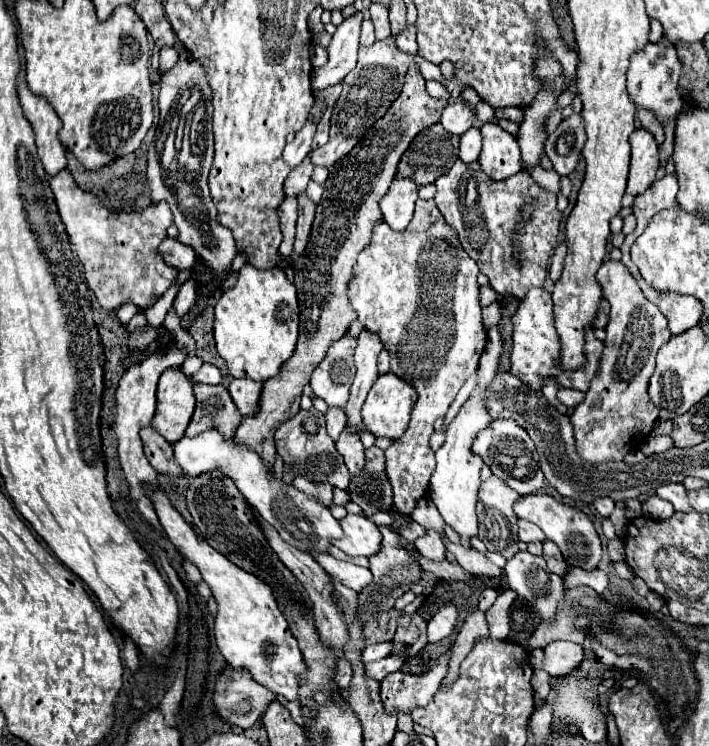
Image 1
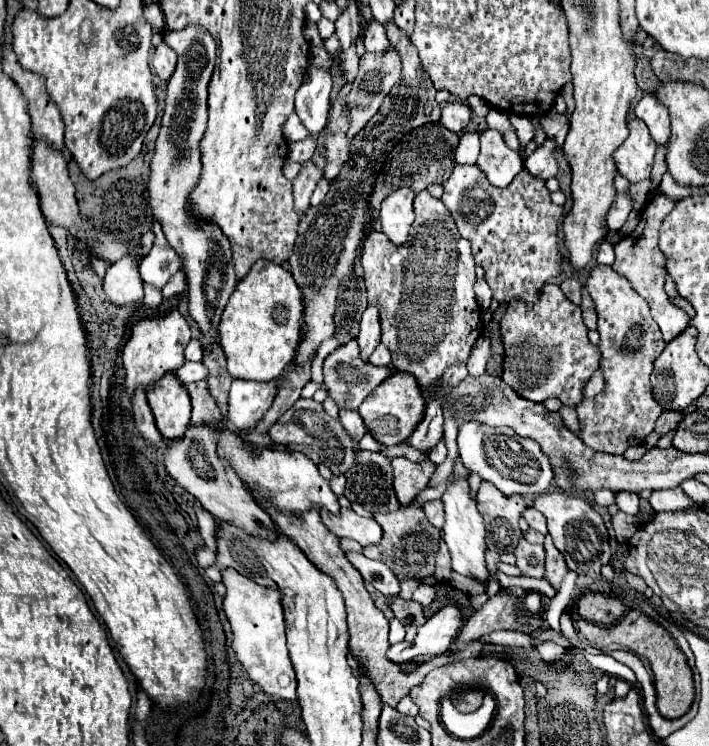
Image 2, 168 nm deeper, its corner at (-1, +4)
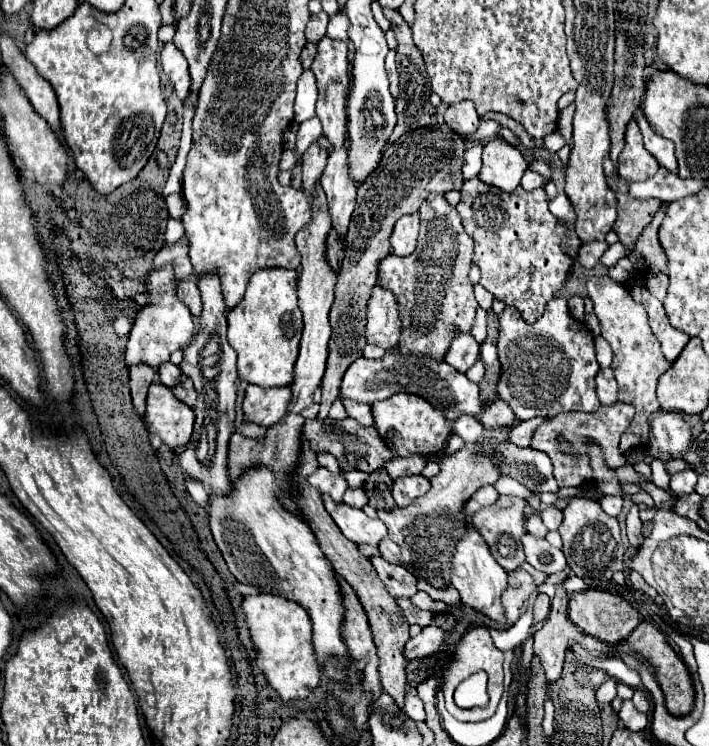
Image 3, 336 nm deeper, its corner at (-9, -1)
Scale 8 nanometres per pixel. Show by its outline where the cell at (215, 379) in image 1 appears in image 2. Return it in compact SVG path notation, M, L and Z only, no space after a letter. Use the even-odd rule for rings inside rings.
M185 362L175 374L183 384L187 384L187 382L197 382L197 380L207 380L209 370L203 362Z

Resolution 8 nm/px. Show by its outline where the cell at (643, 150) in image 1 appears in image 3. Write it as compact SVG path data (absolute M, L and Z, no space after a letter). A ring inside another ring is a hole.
M635 121L627 123L625 147L619 155L619 177L625 181L643 181L659 171L659 163L643 147L643 137Z

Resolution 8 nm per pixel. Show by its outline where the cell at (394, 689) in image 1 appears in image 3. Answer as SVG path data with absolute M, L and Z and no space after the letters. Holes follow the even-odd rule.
M521 567L515 569L515 571L509 571L507 573L507 581L509 581L509 587L507 591L503 593L501 601L503 601L503 607L505 607L505 617L507 617L507 625L513 625L529 607L529 595L537 589L533 577L523 571Z

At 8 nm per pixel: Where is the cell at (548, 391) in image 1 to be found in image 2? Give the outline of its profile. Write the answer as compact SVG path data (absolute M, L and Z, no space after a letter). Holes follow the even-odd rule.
M561 406L561 408L559 408L559 414L561 414L565 426L577 434L577 432L579 432L579 420L577 420L577 412L575 412L575 408Z

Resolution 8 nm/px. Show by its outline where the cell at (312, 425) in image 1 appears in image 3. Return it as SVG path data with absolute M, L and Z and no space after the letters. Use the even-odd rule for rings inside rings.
M311 419L305 421L303 425L303 433L307 435L307 439L311 439L311 447L313 451L329 451L337 457L341 471L365 471L365 473L373 473L375 469L385 467L387 461L391 461L395 455L393 451L387 447L387 443L381 439L381 435L377 433L375 427L363 427L359 425L355 419L343 419L343 421L335 421L335 419Z

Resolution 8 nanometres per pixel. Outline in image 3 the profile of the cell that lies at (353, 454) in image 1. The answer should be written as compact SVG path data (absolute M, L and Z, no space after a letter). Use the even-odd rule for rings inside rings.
M341 399L341 403L345 405L345 411L347 411L349 417L355 417L361 425L373 425L371 405L357 403L357 401L349 401L349 399Z

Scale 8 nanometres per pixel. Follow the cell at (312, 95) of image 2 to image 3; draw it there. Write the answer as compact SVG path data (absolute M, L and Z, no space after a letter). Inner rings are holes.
M317 117L307 119L307 121L303 121L299 125L297 141L295 141L295 155L297 155L297 163L295 165L301 163L301 155L305 153L305 149L319 137L321 137L321 127L319 127L319 119Z

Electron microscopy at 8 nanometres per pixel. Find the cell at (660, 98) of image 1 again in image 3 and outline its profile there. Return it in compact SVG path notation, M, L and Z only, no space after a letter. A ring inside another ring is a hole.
M639 117L637 119L639 129L643 133L643 141L645 141L645 149L659 161L661 167L665 167L671 173L677 173L677 159L675 159L675 147L671 141L655 135L655 131L651 131L651 125Z

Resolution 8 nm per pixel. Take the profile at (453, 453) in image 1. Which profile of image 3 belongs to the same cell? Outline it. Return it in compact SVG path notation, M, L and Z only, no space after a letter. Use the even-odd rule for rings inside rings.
M469 525L467 535L457 543L457 551L451 559L451 585L459 591L461 603L475 609L477 613L487 615L489 619L497 621L499 625L505 625L503 617L503 605L501 605L501 593L507 589L507 573L505 569L491 557L487 543L483 543L483 537Z

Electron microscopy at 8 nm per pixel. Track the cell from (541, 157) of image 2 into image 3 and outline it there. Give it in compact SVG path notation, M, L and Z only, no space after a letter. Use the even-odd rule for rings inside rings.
M527 169L525 171L525 175L523 175L523 181L521 181L521 187L525 189L525 191L533 191L533 189L537 189L537 187L543 187L547 181L539 175L539 173L533 173L531 169Z

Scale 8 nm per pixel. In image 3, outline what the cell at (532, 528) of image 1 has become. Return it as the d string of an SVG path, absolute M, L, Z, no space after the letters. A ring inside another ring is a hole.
M551 505L551 507L545 507L545 509L541 511L541 517L543 517L545 527L553 531L553 529L559 529L559 525L561 525L561 521L563 521L563 511Z

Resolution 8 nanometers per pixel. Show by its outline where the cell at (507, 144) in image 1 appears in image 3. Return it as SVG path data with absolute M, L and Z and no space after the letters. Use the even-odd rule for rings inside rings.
M493 139L483 147L483 167L479 179L487 185L495 185L503 191L515 191L521 183L521 177L527 169L527 163L519 149L511 147L501 139Z

